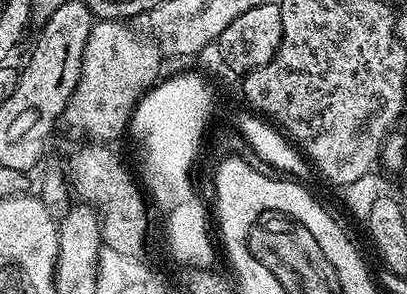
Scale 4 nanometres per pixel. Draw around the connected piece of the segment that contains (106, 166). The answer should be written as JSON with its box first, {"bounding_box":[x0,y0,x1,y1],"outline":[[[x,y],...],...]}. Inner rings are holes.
{"bounding_box":[66,141,148,257],"outline":[[[92,141],[84,144],[77,148],[82,157],[82,169],[66,169],[71,194],[77,196],[77,200],[96,208],[101,242],[105,248],[127,257],[141,256],[148,231],[148,213],[143,188],[133,172],[131,175],[123,167],[124,159],[121,153],[114,149],[115,146]]]}

